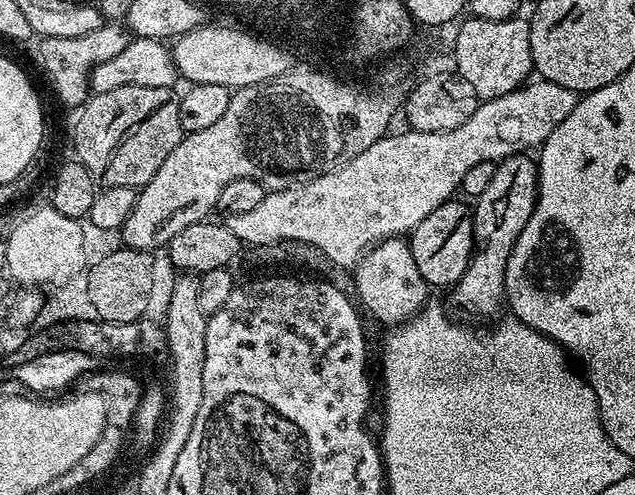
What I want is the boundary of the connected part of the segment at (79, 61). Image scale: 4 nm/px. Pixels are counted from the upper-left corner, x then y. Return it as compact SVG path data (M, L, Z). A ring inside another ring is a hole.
M105 24L94 28L94 32L86 32L86 36L54 36L53 38L40 38L40 62L44 65L44 74L52 85L54 93L60 97L64 106L79 108L90 97L90 72L98 64L118 56L122 48L130 40L130 34L123 25Z

